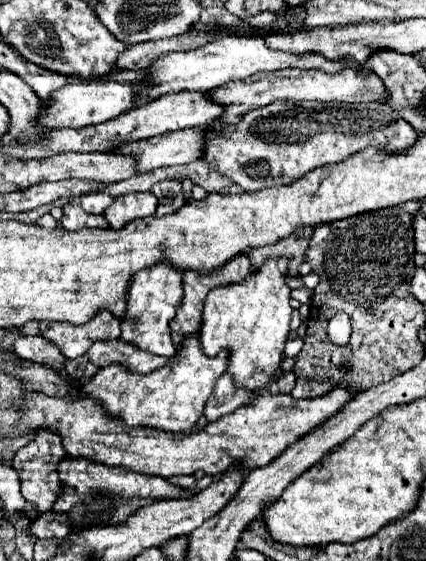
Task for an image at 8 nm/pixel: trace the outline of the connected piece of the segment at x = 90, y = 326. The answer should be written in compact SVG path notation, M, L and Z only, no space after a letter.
M102 310L89 322L79 326L67 322L51 322L47 328L43 326L41 336L55 342L67 358L79 358L94 342L119 338L121 330L119 320L107 310Z

